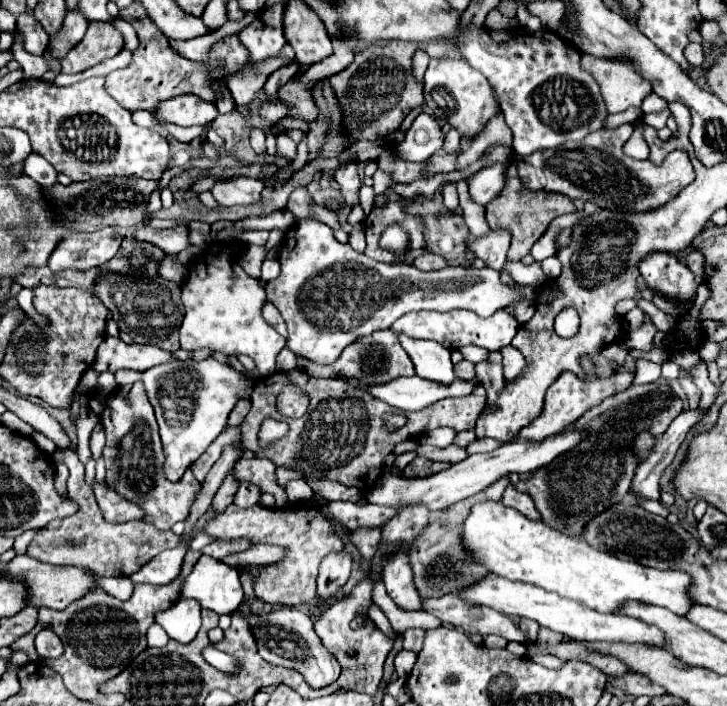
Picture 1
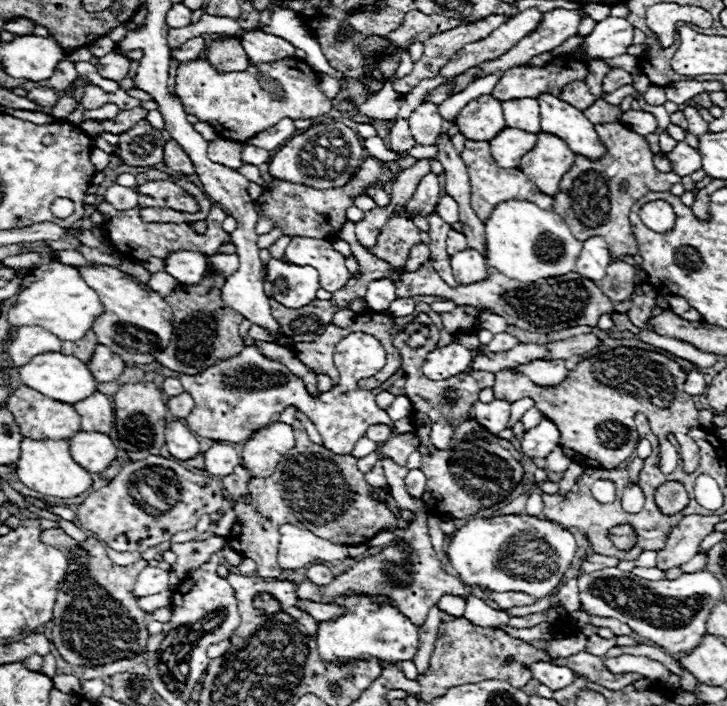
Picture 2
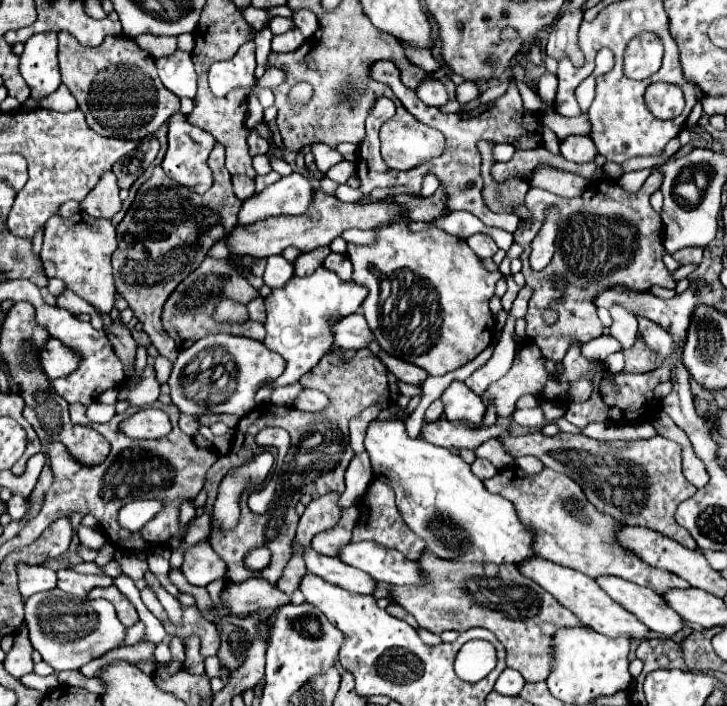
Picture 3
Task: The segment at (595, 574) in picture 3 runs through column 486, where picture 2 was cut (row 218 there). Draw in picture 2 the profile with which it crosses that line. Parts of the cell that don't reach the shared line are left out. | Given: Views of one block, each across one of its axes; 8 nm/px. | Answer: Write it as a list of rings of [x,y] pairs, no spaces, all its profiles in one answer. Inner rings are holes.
[[[466,140],[462,160],[468,168],[468,176],[470,176],[470,184],[472,184],[472,208],[476,212],[476,216],[480,216],[482,222],[486,222],[490,218],[492,210],[496,208],[496,204],[500,204],[504,200],[528,200],[540,208],[552,208],[552,198],[542,194],[538,190],[538,186],[522,170],[518,170],[518,168],[504,170],[494,162],[488,142]]]

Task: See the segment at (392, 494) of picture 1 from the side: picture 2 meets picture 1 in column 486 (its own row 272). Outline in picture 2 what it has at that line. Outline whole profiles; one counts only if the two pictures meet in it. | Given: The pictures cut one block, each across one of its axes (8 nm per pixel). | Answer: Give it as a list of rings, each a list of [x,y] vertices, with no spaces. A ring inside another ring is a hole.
[[[466,248],[450,256],[450,266],[458,284],[472,284],[476,280],[484,280],[488,276],[486,260],[480,252]]]

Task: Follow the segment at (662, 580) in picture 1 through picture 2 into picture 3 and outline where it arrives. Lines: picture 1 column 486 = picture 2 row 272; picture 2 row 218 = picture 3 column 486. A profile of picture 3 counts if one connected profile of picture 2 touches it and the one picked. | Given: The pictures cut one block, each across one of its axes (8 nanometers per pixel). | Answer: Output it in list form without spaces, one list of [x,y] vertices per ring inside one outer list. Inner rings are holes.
[[[372,422],[368,426],[368,436],[364,446],[372,460],[372,470],[378,480],[388,484],[396,492],[396,506],[406,522],[406,526],[426,542],[426,550],[442,560],[464,560],[464,562],[494,562],[494,564],[522,564],[534,558],[532,542],[534,532],[526,528],[514,510],[514,504],[500,494],[492,494],[486,490],[484,482],[470,470],[458,454],[444,450],[440,446],[432,446],[422,438],[410,438],[402,422]],[[436,530],[444,530],[446,536],[436,534]]]

